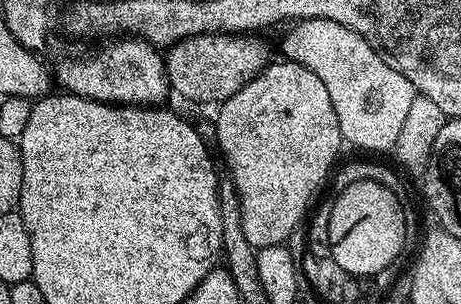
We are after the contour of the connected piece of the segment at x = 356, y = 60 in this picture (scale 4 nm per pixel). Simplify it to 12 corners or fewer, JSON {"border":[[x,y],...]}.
{"border":[[321,17],[283,56],[326,83],[341,138],[391,150],[411,83],[353,29]]}

